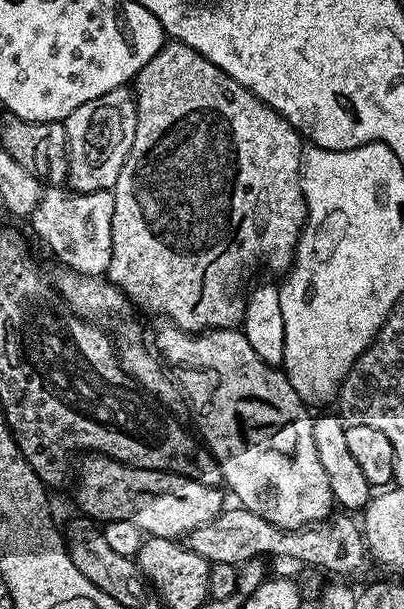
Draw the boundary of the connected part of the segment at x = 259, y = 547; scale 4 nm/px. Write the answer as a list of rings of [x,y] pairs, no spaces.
[[[233,505],[219,512],[213,523],[195,529],[187,536],[187,546],[210,563],[232,563],[242,565],[257,559],[260,555],[278,555],[281,559],[298,559],[309,567],[318,567],[321,571],[330,571],[333,577],[347,577],[365,567],[367,548],[365,536],[352,514],[337,513],[331,521],[310,523],[294,531],[285,531],[263,521],[259,513],[251,513],[247,508]]]

